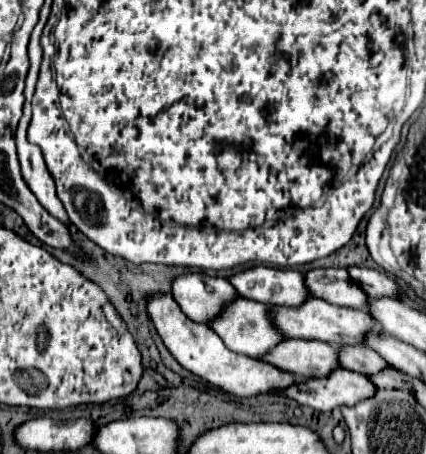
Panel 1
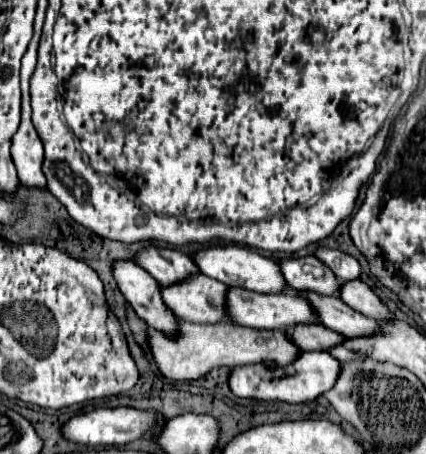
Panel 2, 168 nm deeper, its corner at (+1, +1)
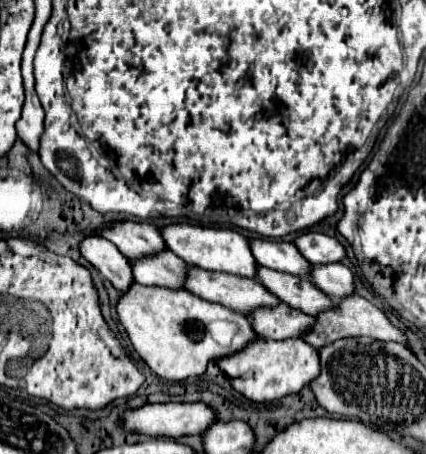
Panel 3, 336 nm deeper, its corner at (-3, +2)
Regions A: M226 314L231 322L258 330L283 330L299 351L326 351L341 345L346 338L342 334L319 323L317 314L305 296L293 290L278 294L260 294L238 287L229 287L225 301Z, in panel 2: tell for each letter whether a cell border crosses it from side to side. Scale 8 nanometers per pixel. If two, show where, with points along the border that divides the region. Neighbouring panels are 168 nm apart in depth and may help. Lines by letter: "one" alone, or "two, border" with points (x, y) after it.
A: two, border (319, 323), (297, 324), (285, 331)

